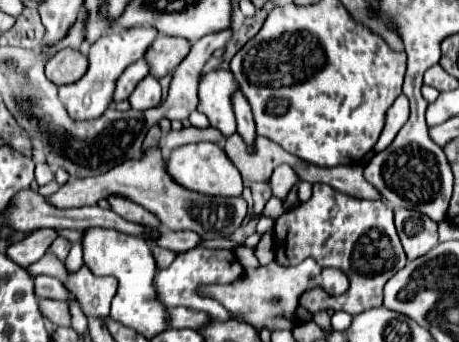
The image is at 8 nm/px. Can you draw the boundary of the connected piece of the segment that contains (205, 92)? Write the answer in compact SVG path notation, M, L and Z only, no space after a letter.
M213 70L201 78L199 84L199 112L209 118L213 128L219 128L225 136L235 132L235 114L231 98L237 90L237 82L229 70Z

